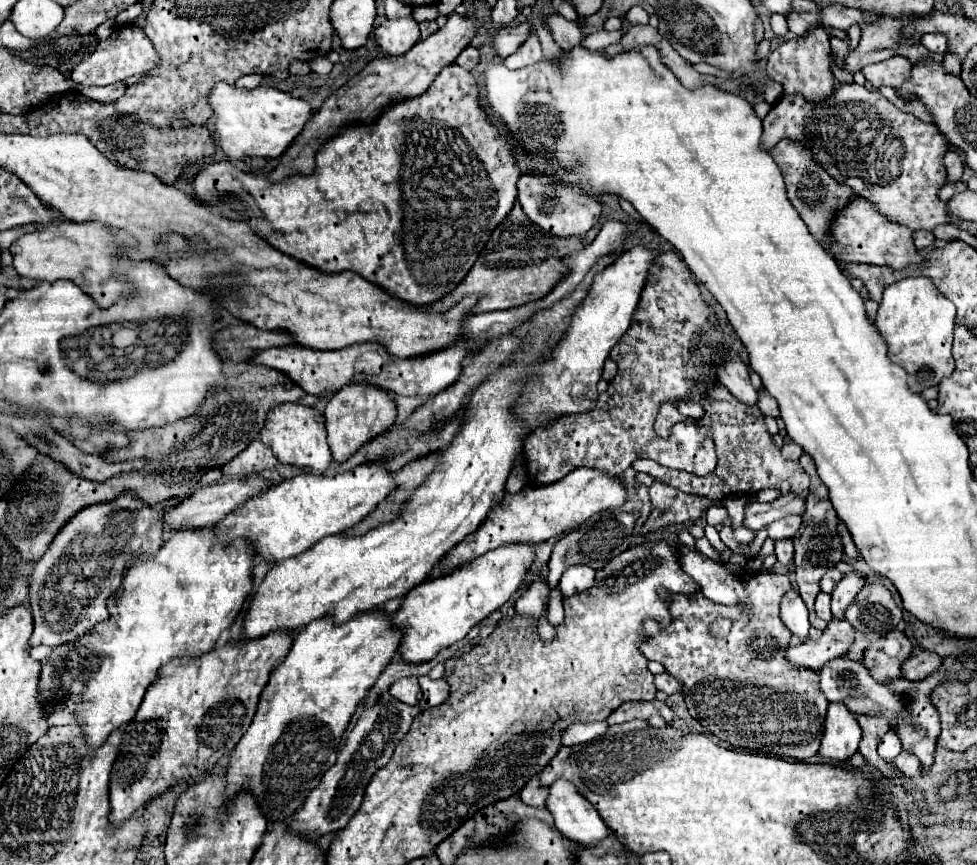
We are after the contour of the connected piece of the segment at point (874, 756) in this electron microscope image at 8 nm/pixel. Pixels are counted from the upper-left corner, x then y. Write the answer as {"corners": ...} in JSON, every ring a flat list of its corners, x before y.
{"corners":[[860,716,858,718,860,726,862,726,862,742,860,742,860,752,866,758,868,764,876,766,882,774,894,774,894,766,886,764,878,752,876,746,880,742,880,738,890,730,890,724,886,724,884,716]]}

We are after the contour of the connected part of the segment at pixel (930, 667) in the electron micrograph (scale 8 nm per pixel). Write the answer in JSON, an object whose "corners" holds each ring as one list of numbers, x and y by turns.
{"corners":[[916,652,914,656,910,656,904,664,902,664,902,676,912,680,912,682,918,682,918,680,924,680,926,676,930,676,932,672,936,672,942,664,942,658,936,654,936,652]]}

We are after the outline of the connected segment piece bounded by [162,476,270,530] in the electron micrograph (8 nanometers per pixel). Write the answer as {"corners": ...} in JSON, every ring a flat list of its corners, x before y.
{"corners":[[246,478,242,482,234,480,234,482,222,482,222,484,212,484,212,486,200,486,196,488,196,492,192,496,188,496,186,500,182,500,180,504,164,510,162,514,162,524,170,530,182,530,182,528,208,528,214,526,216,522,220,522,226,514,230,514,236,506,244,504,248,498,260,494,262,490,268,490,270,482,262,480,262,478]]}

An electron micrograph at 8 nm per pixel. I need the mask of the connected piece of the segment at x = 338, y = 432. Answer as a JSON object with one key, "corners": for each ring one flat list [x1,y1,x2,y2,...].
{"corners":[[348,384,340,392,336,392,324,410,326,418,326,432,328,432,328,446,332,458,338,464,344,464,366,440,374,440,382,432,388,432,396,424,396,404,388,396,388,392,370,386,370,384]]}

